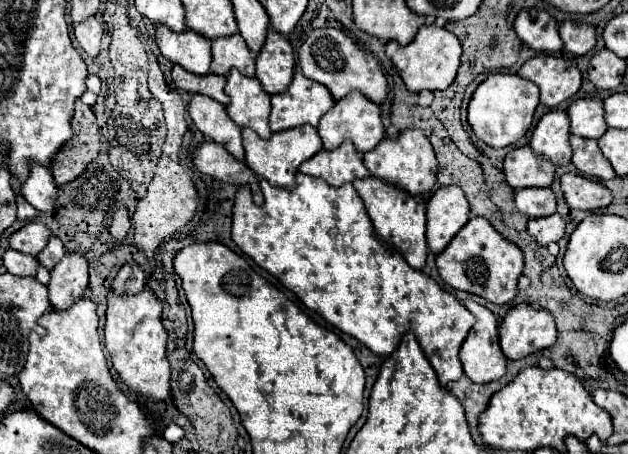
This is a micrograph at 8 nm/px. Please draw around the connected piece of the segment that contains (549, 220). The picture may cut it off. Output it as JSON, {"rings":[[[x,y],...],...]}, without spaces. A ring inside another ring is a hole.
{"rings":[[[553,213],[549,217],[529,219],[527,231],[539,245],[549,245],[551,241],[559,241],[565,235],[565,223],[559,213]]]}

